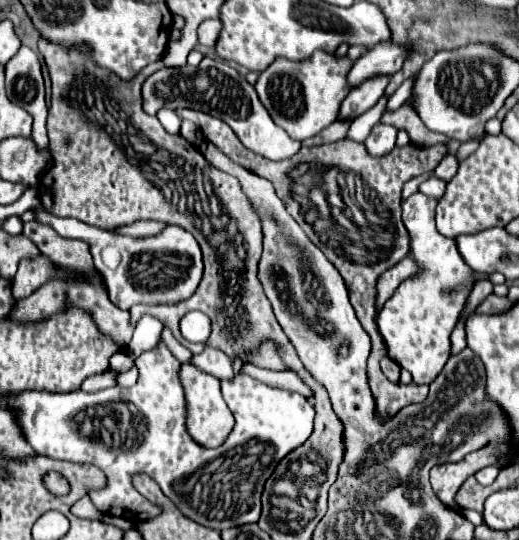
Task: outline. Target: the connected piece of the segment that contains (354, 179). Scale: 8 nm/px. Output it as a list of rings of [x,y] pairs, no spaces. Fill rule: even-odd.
[[[183,108],[179,116],[183,120],[191,120],[201,130],[203,140],[215,144],[227,158],[241,164],[249,172],[255,172],[257,176],[269,180],[275,186],[277,196],[285,202],[287,212],[293,214],[293,218],[305,230],[309,240],[323,250],[323,254],[333,262],[333,266],[337,264],[333,256],[349,256],[349,260],[353,260],[353,268],[339,268],[339,274],[345,280],[357,318],[371,338],[367,378],[375,398],[377,416],[391,418],[401,408],[423,402],[429,393],[428,385],[420,386],[414,382],[407,385],[389,382],[379,368],[379,360],[385,354],[385,346],[375,326],[375,282],[385,270],[395,266],[409,252],[409,234],[402,221],[403,184],[415,176],[433,172],[437,164],[443,160],[443,156],[447,156],[447,146],[437,144],[437,146],[421,148],[415,144],[407,144],[401,148],[393,148],[385,156],[371,156],[365,144],[345,138],[339,142],[313,146],[313,148],[303,146],[301,152],[297,152],[297,156],[289,160],[281,160],[281,162],[271,162],[243,148],[243,144],[237,140],[237,136],[233,136],[233,130],[225,122],[203,112],[193,112],[189,108]],[[357,212],[363,214],[363,220],[355,220]],[[317,232],[339,232],[339,234],[333,234],[333,240],[325,244],[325,240],[321,240]],[[369,256],[381,256],[381,260],[373,260],[373,264],[365,264]]]

